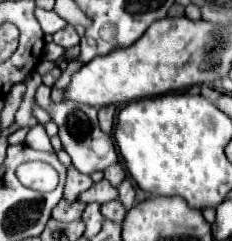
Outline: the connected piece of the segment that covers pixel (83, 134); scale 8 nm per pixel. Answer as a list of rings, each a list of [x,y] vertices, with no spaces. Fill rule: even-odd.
[[[41,84],[37,90],[35,90],[35,104],[39,104],[41,108],[45,108],[53,122],[59,126],[59,138],[61,138],[61,144],[63,144],[63,150],[71,156],[73,160],[73,166],[83,172],[83,174],[93,174],[97,170],[105,170],[109,168],[111,164],[115,164],[119,158],[117,158],[117,152],[115,152],[115,144],[111,142],[111,138],[107,134],[101,132],[99,128],[99,122],[97,122],[97,108],[91,108],[91,106],[85,106],[85,104],[73,104],[73,102],[61,102],[61,104],[55,104],[51,106],[51,100],[49,100],[49,88],[45,84]]]

